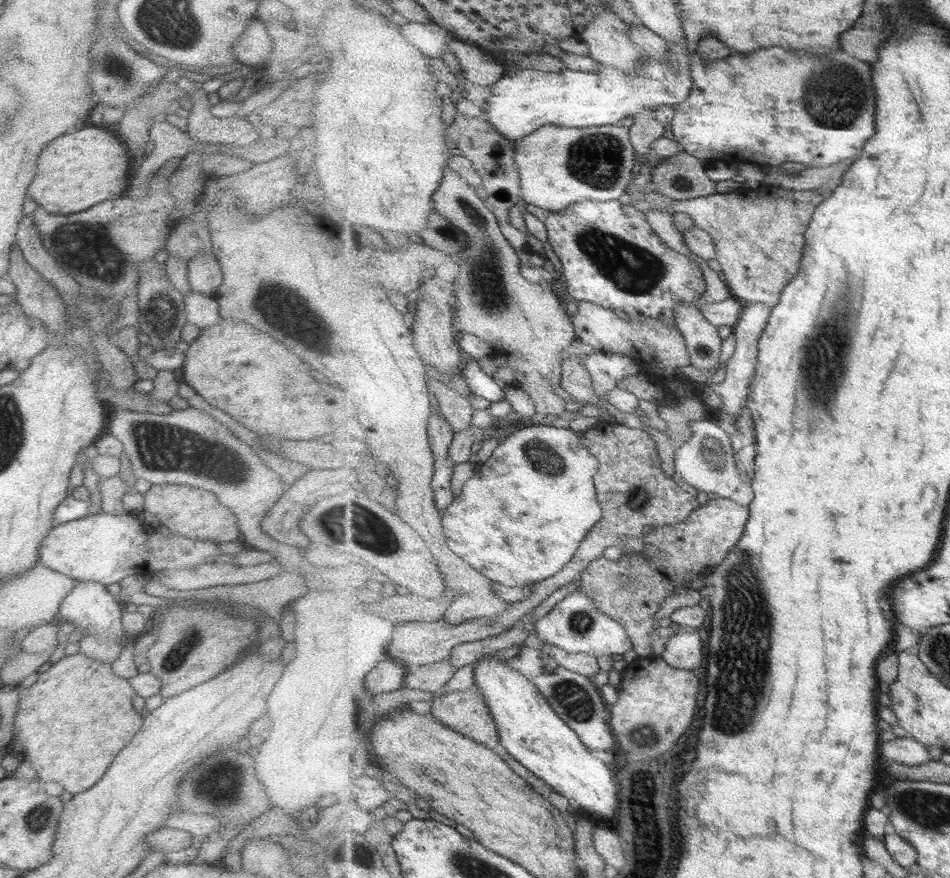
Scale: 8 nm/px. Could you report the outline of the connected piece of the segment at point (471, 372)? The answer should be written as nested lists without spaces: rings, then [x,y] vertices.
[[[469,359],[464,369],[464,378],[474,394],[480,395],[490,402],[500,402],[506,398],[506,392],[496,382],[496,377],[484,372],[482,363],[476,359]]]

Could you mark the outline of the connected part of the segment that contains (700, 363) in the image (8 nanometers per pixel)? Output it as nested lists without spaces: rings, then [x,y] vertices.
[[[697,303],[677,306],[677,320],[688,343],[691,364],[704,372],[717,370],[724,348],[718,327],[707,319]]]

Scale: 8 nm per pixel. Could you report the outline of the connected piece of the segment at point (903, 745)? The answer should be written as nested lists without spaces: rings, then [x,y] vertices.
[[[898,737],[893,741],[884,742],[882,750],[886,760],[908,766],[922,765],[930,758],[928,747],[916,738]]]

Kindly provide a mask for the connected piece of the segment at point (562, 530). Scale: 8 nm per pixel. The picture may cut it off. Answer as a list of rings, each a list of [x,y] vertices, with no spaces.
[[[536,423],[525,427],[522,430],[512,432],[503,444],[498,447],[494,457],[478,470],[463,487],[463,494],[443,513],[443,523],[446,527],[448,544],[452,550],[466,560],[472,567],[482,572],[488,578],[508,586],[527,586],[551,579],[559,575],[560,570],[564,570],[570,565],[572,558],[576,556],[588,533],[603,519],[604,509],[600,503],[598,490],[596,490],[596,475],[601,471],[600,460],[584,446],[581,434],[568,428],[556,428],[556,426],[544,426]]]

